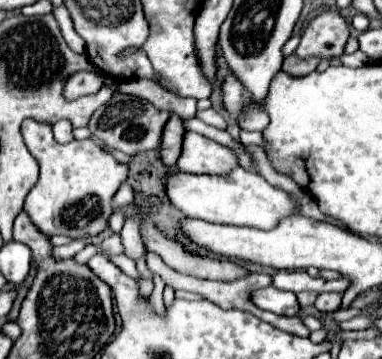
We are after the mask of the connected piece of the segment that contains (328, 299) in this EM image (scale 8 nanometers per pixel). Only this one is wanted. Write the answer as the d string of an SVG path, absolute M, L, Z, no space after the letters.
M320 294L314 302L314 306L320 310L320 312L334 312L340 308L340 300L342 296L340 294Z

